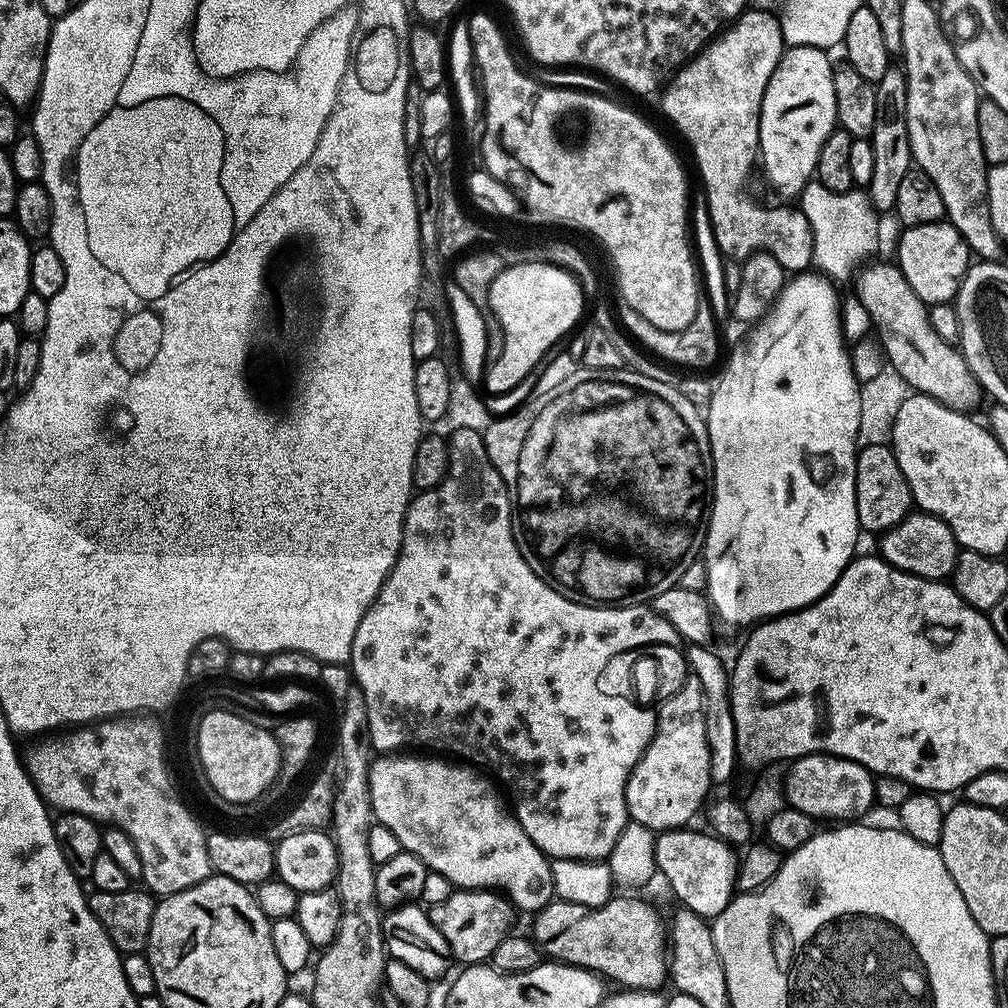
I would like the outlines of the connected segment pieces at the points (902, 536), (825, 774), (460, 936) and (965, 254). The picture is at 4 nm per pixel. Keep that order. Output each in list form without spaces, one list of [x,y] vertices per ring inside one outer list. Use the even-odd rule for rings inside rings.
[[[913,510],[879,539],[878,555],[893,568],[909,572],[911,576],[924,576],[928,580],[943,581],[951,575],[958,545],[945,520],[939,520],[937,516],[931,516],[923,510]]]
[[[813,754],[810,756],[801,756],[789,763],[788,781],[784,784],[783,795],[788,795],[787,803],[793,808],[802,810],[806,814],[817,818],[832,820],[828,822],[836,822],[839,816],[848,816],[856,808],[859,802],[862,807],[873,807],[874,804],[874,776],[868,769],[862,767],[858,762],[853,760],[841,760],[839,756],[829,756],[827,754]]]
[[[453,890],[446,902],[427,909],[430,922],[446,938],[453,957],[464,966],[491,961],[494,950],[510,934],[512,912],[513,905],[495,890]]]
[[[949,222],[904,228],[900,233],[899,256],[901,274],[906,282],[910,282],[914,294],[918,294],[918,298],[922,298],[929,306],[955,301],[956,292],[970,267],[968,244]]]

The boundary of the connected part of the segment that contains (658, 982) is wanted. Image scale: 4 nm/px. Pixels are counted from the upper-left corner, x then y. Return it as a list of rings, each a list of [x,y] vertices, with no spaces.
[[[616,894],[600,908],[585,911],[585,916],[568,916],[564,920],[566,904],[559,898],[552,899],[545,908],[535,913],[530,934],[543,953],[553,961],[574,964],[581,968],[595,970],[609,981],[617,980],[621,989],[639,989],[642,992],[660,990],[670,976],[670,932],[664,928],[660,912],[652,904],[639,900],[636,894]]]

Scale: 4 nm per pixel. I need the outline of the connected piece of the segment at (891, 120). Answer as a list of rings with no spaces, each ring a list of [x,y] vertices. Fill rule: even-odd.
[[[890,66],[882,78],[875,81],[876,113],[872,127],[872,149],[874,150],[874,178],[866,185],[866,193],[870,197],[877,213],[888,214],[896,205],[898,186],[902,186],[902,178],[913,167],[910,134],[907,130],[907,74],[903,67]]]

